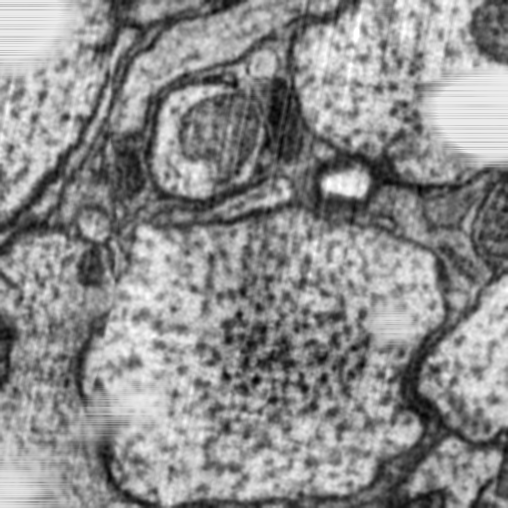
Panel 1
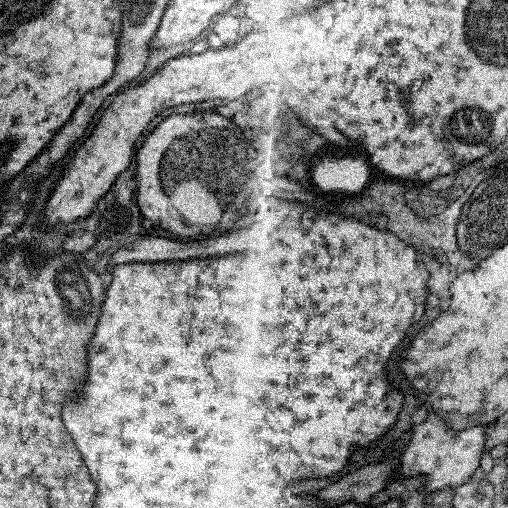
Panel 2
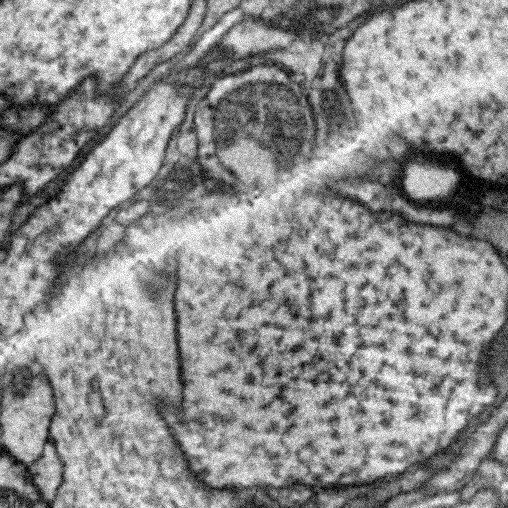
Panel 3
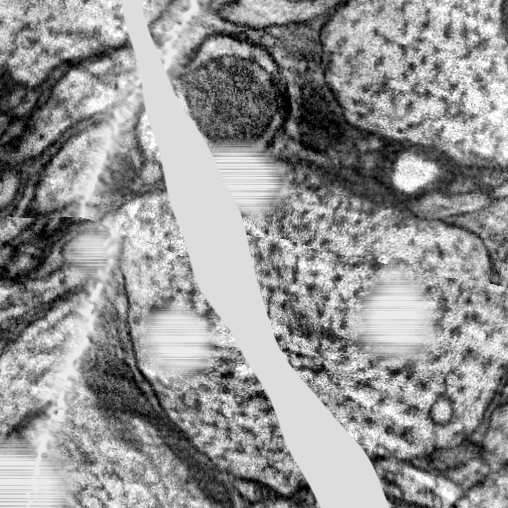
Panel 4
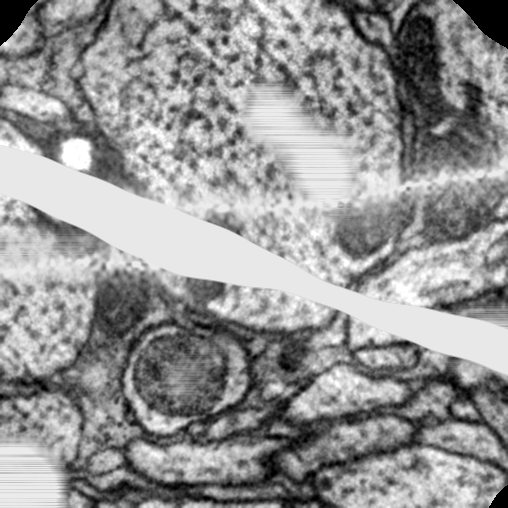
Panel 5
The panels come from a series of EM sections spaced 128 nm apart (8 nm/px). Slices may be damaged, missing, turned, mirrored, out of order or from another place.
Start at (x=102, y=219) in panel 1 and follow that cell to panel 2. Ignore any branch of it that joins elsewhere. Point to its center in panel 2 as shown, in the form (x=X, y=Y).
(x=79, y=242)

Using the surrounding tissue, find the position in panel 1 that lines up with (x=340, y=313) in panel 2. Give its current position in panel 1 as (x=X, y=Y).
(x=371, y=321)

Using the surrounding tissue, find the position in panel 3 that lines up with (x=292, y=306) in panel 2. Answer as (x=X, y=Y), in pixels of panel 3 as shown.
(x=366, y=311)

